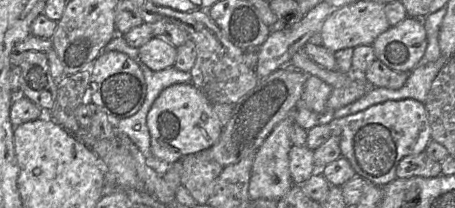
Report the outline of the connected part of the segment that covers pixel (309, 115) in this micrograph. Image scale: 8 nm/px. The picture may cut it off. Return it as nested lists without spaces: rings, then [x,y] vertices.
[[[308,76],[295,110],[295,122],[310,130],[328,118],[327,101],[333,87],[315,76]]]

